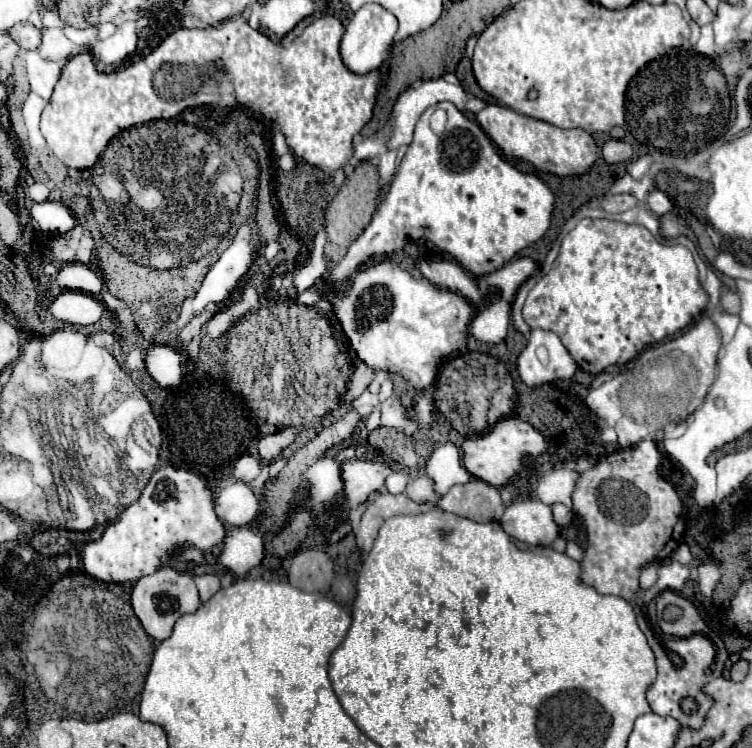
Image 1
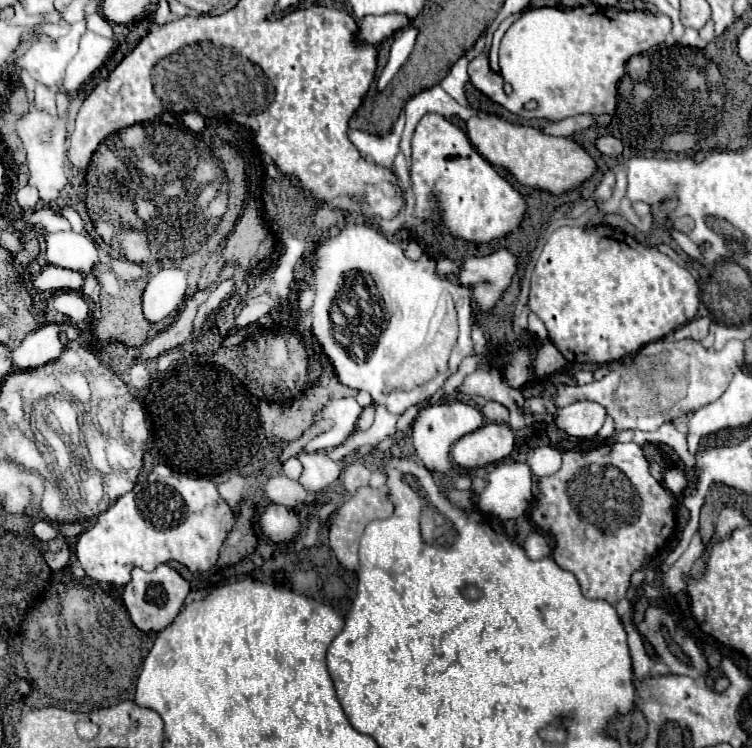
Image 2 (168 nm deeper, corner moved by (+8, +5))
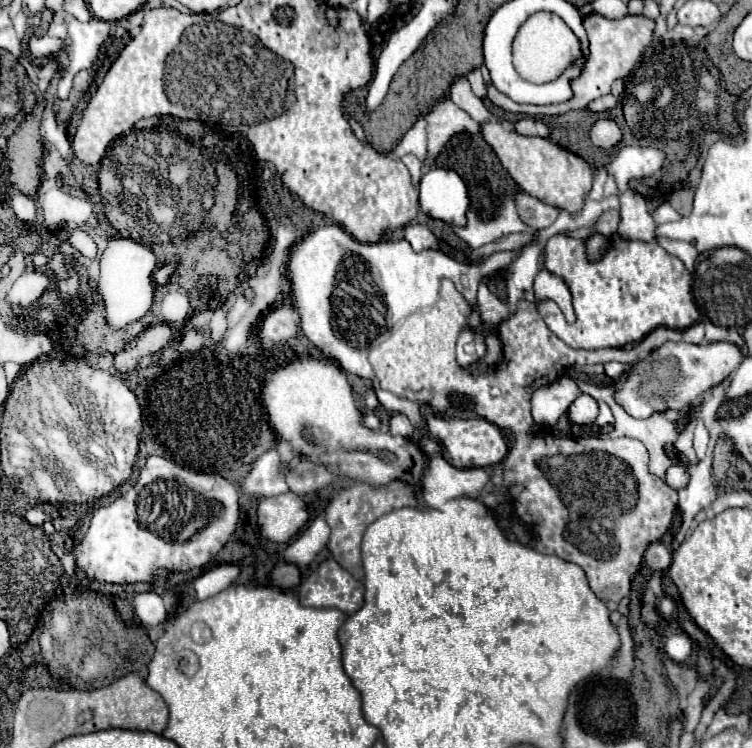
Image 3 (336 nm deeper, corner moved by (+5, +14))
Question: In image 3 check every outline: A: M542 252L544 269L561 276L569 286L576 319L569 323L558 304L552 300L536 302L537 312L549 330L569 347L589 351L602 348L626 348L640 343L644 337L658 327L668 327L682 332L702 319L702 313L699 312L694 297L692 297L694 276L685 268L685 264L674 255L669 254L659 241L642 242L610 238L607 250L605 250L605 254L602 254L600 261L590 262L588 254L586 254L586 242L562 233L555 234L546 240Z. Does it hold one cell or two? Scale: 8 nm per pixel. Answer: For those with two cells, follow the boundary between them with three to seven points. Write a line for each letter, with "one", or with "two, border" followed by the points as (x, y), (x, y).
A: one

